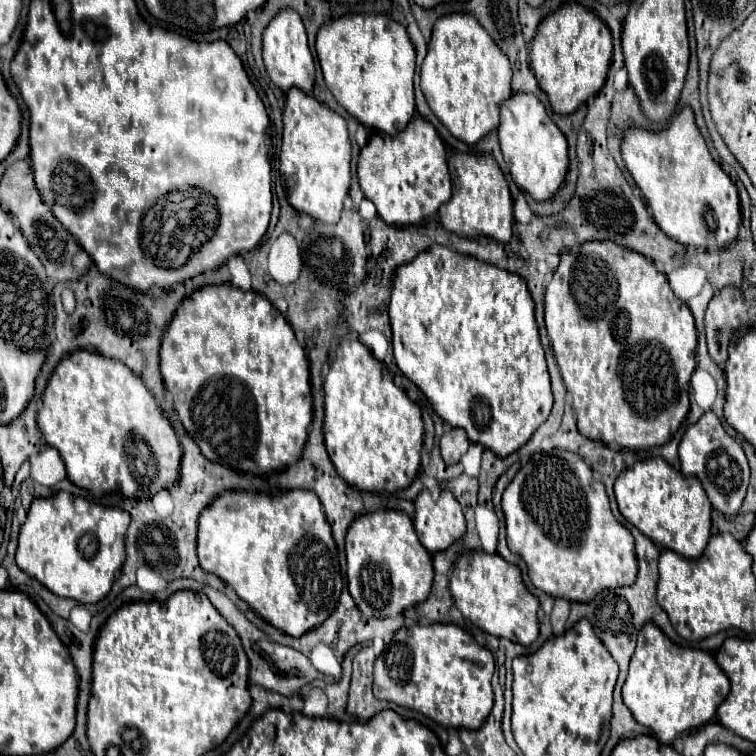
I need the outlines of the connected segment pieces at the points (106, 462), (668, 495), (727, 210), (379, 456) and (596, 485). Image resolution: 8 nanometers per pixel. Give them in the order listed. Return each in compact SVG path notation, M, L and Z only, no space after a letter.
M77 350L63 358L45 388L37 424L45 442L59 450L69 480L75 486L89 490L93 496L121 494L123 498L149 500L159 490L171 488L179 482L181 444L177 434L139 376L119 360L87 350Z
M651 458L627 468L615 480L619 512L649 540L661 548L671 548L689 560L703 554L711 536L711 502L695 476L683 476L663 458Z
M683 108L671 128L649 132L627 128L621 142L623 160L641 188L657 226L683 246L727 248L737 240L741 224L739 196L733 180L721 170L695 126L691 108Z
M359 338L339 342L337 360L329 366L325 390L325 446L339 476L369 492L407 488L419 468L423 450L423 418L417 404L395 386L385 364Z
M551 450L547 456L537 456L521 466L515 480L503 494L503 512L509 550L525 560L533 586L549 596L569 602L591 602L603 590L631 586L635 582L637 556L633 536L615 520L603 482L593 478L591 468L577 454L567 450Z

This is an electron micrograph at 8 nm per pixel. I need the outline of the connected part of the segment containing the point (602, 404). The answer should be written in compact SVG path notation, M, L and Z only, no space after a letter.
M585 242L573 250L567 250L561 254L561 264L553 272L547 290L545 290L545 324L547 334L551 340L551 350L555 354L557 366L561 370L561 376L565 380L567 390L573 396L573 412L577 416L577 428L583 436L591 440L599 440L607 446L625 448L625 450L647 450L655 446L663 446L671 440L671 436L679 430L681 422L689 414L689 380L697 366L697 330L693 322L693 314L689 306L679 300L663 272L655 268L651 260L647 260L643 254L627 250L615 242Z

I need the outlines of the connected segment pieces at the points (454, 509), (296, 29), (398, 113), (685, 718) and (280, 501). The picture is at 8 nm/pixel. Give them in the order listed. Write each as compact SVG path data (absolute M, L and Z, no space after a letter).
M421 490L415 498L413 524L421 544L431 554L445 552L465 534L465 516L461 504L449 490L441 490L437 498L433 498L427 490Z
M283 8L269 26L263 32L263 62L269 78L275 82L275 86L281 92L287 92L289 88L301 88L305 94L313 92L315 86L315 64L311 50L307 46L307 34L303 20L299 20L297 12L291 12L291 8Z
M347 14L325 22L315 46L327 88L353 118L389 136L407 128L415 114L415 48L403 26L381 14Z
M655 624L643 626L623 684L623 702L641 726L651 728L659 742L671 744L683 732L711 722L727 694L729 680L709 652L679 648Z
M297 488L279 496L255 492L221 494L199 516L197 554L205 572L219 576L225 584L235 588L239 598L247 600L247 604L251 604L251 608L255 608L271 626L287 632L289 636L301 636L323 624L339 604L343 578L337 546L315 492Z

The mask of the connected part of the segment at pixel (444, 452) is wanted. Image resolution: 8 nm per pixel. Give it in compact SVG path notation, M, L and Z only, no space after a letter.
M445 426L445 432L441 436L441 456L447 464L455 464L461 460L461 456L467 452L469 440L467 434L461 428Z

